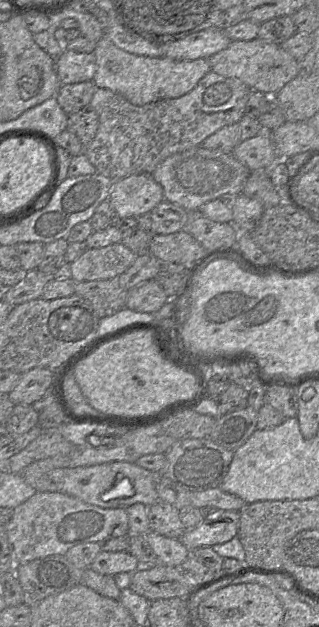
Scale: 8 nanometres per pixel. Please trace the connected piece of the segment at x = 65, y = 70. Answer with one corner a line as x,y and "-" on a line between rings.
64,49
55,59
55,70
60,85
90,81
96,72
95,56
93,53

